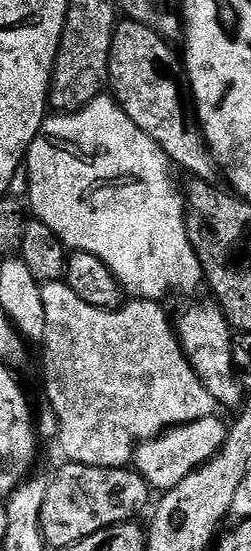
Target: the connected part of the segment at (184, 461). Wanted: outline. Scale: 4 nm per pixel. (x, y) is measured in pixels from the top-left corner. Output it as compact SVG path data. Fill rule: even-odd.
M215 415L204 417L202 420L192 421L190 424L172 428L158 437L144 440L134 450L134 468L148 482L152 490L156 492L159 490L159 493L173 490L194 469L204 465L221 449L228 428L226 422L223 423L218 419L219 417ZM193 433L197 433L197 437L193 437Z

